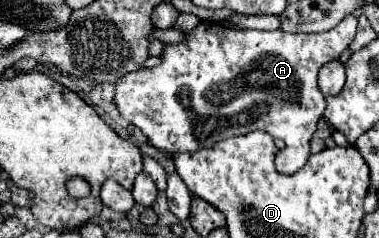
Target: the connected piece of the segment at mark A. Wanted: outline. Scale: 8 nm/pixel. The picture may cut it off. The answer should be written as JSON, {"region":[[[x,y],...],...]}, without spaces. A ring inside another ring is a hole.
{"region":[[[346,16],[342,24],[322,34],[290,34],[282,30],[234,30],[222,22],[200,22],[196,28],[186,32],[186,40],[178,44],[166,44],[160,58],[162,62],[154,68],[128,72],[118,80],[114,102],[118,112],[140,128],[152,146],[172,152],[194,152],[204,146],[212,146],[220,140],[264,130],[276,140],[284,140],[286,146],[275,159],[276,169],[283,174],[294,174],[300,170],[310,156],[310,140],[316,132],[316,124],[326,110],[326,100],[318,88],[316,76],[326,62],[338,60],[340,54],[350,46],[356,36],[358,18]],[[212,98],[232,98],[220,106],[210,102]]]}

